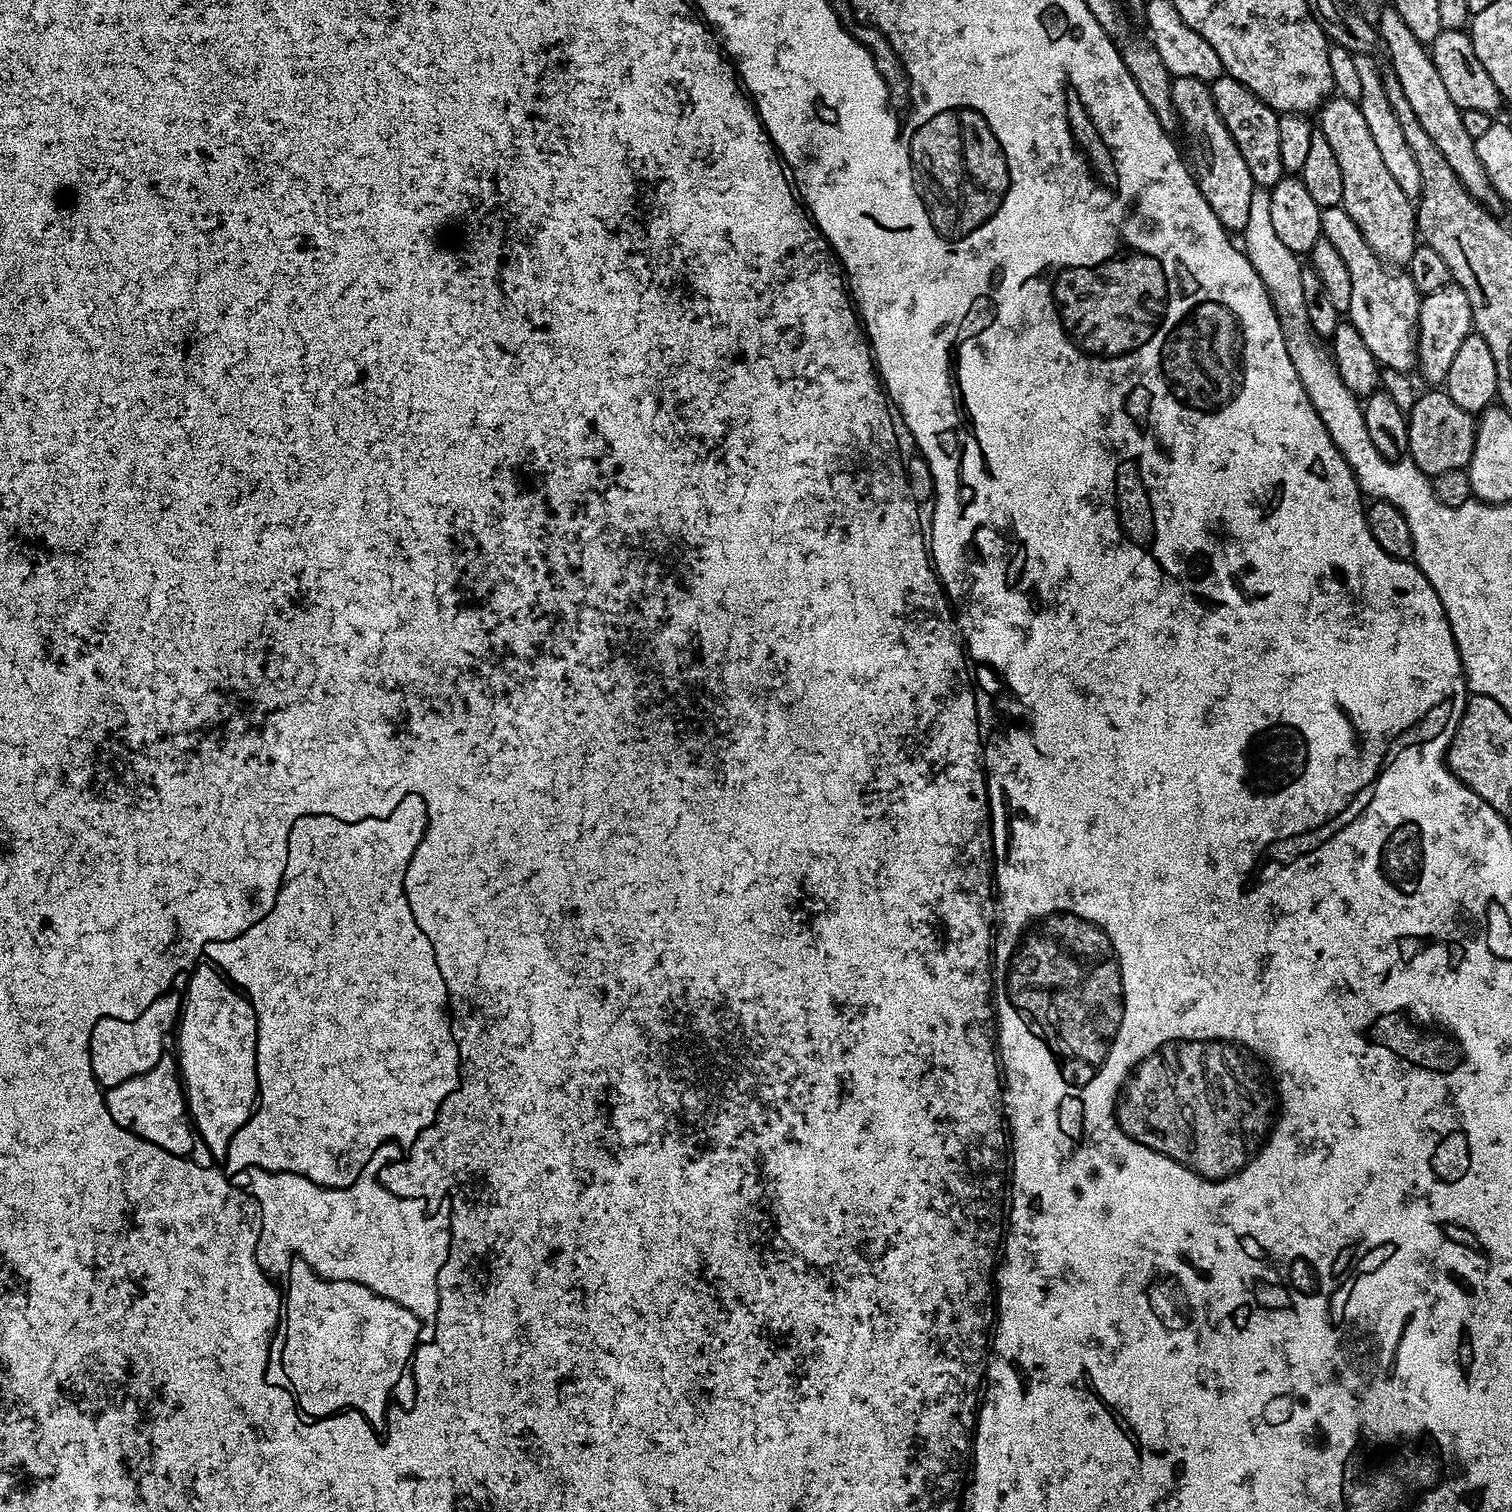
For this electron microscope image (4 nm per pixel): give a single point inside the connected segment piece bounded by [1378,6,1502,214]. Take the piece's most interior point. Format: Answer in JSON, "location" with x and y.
{"location":[1412,64]}

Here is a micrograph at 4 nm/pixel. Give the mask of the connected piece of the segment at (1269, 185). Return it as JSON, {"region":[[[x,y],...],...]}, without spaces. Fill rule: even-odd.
{"region":[[[1227,74],[1220,76],[1210,84],[1214,106],[1218,106],[1218,114],[1222,122],[1226,122],[1226,130],[1234,138],[1238,150],[1242,150],[1242,158],[1246,158],[1246,166],[1250,166],[1253,185],[1260,190],[1271,190],[1285,176],[1282,158],[1278,151],[1278,122],[1280,116],[1258,94],[1246,90],[1242,82],[1238,82]]]}

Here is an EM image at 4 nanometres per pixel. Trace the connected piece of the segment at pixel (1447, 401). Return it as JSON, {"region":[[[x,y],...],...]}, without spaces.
{"region":[[[1443,390],[1424,391],[1417,395],[1414,406],[1406,414],[1408,418],[1407,455],[1416,463],[1418,470],[1425,472],[1429,478],[1443,474],[1446,470],[1467,469],[1472,457],[1472,444],[1476,440],[1477,417],[1473,413],[1462,410],[1462,406],[1457,406],[1454,398],[1450,398]]]}

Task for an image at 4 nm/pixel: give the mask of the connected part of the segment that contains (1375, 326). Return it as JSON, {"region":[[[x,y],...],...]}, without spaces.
{"region":[[[1342,206],[1339,208],[1320,209],[1320,234],[1323,239],[1338,250],[1338,258],[1346,262],[1346,270],[1350,270],[1350,306],[1346,316],[1350,323],[1362,334],[1362,342],[1366,342],[1366,348],[1370,354],[1374,354],[1381,366],[1393,368],[1399,372],[1411,373],[1417,367],[1418,357],[1416,355],[1416,338],[1418,335],[1416,323],[1420,317],[1420,305],[1422,294],[1414,286],[1412,279],[1408,277],[1407,271],[1400,270],[1395,276],[1393,269],[1385,265],[1380,257],[1374,254],[1374,250],[1362,238],[1362,230],[1354,226],[1354,218]]]}

